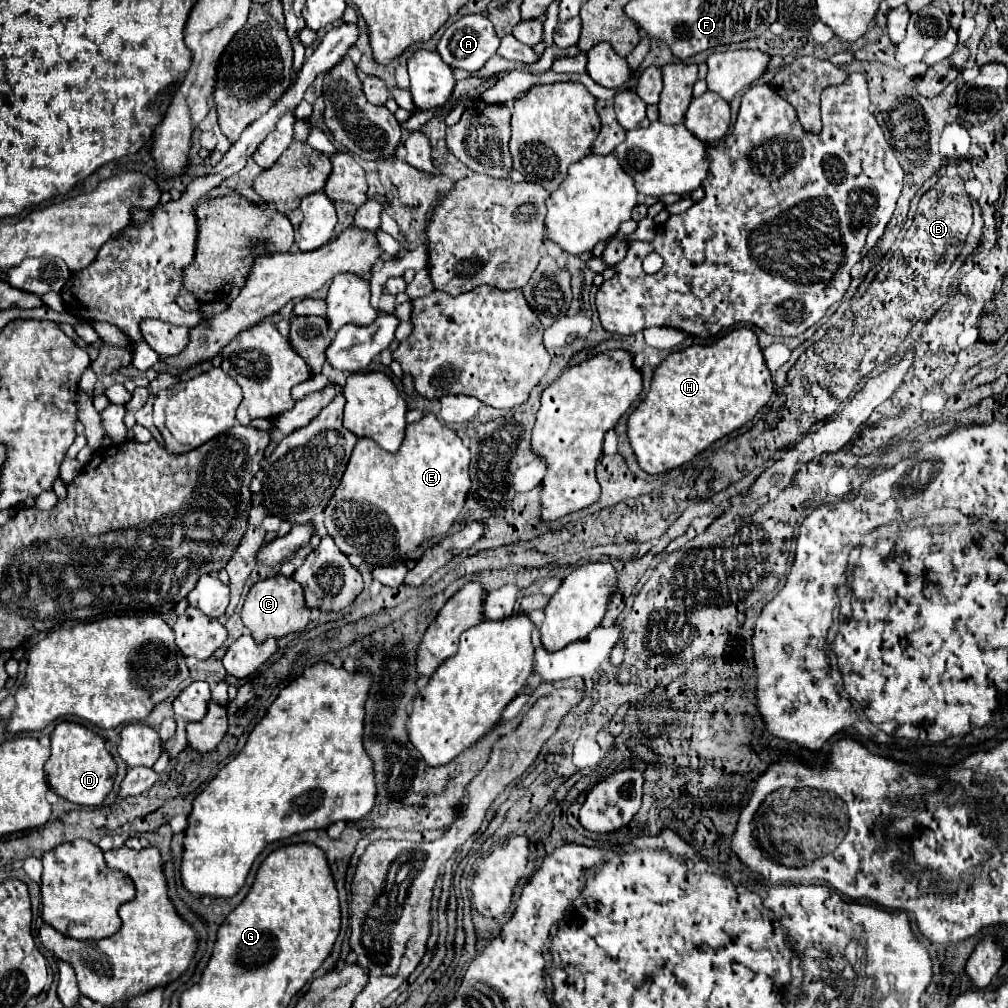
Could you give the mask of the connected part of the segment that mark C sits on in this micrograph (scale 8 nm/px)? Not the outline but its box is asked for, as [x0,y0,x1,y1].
[243,576,309,644]

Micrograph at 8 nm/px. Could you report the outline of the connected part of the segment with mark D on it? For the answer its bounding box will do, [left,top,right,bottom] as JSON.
[45,722,115,806]

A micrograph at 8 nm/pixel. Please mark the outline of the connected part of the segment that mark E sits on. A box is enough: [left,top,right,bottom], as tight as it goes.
[323,414,471,566]

